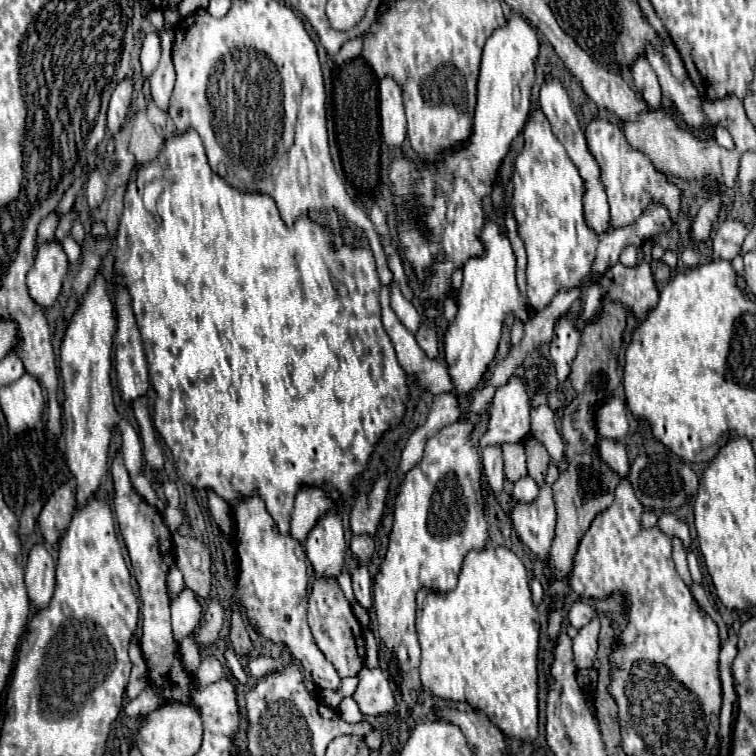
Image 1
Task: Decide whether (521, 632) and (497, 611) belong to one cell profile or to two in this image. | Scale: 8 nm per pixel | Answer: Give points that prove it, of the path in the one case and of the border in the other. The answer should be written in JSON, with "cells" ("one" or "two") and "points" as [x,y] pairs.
{"cells":"one","points":[[500,610]]}

